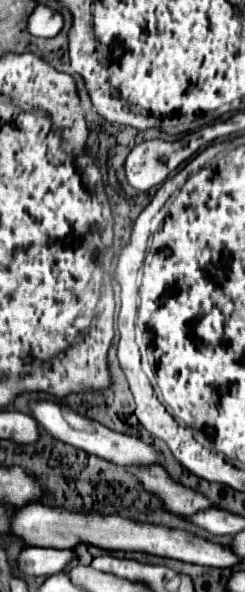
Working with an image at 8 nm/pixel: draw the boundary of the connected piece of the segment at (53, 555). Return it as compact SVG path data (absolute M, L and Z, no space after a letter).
M29 546L21 552L19 568L31 576L53 576L57 572L63 572L73 558L75 558L75 550Z

